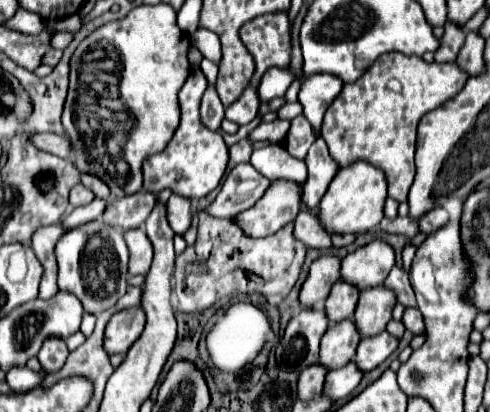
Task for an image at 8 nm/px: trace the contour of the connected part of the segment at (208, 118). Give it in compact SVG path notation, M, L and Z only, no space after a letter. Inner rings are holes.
M207 86L207 92L203 94L199 112L201 112L203 124L205 124L209 130L219 130L219 126L221 126L221 122L223 122L223 112L225 112L225 108L223 108L219 96L217 96L215 86Z

